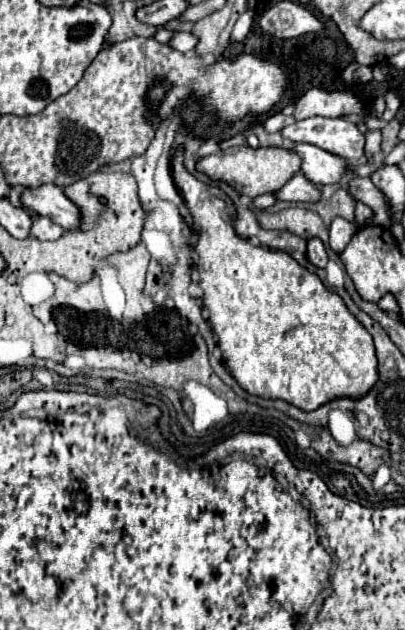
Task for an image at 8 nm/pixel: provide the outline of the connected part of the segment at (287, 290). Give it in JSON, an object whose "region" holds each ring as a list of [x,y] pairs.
{"region":[[[181,148],[173,158],[173,178],[183,192],[181,196],[193,222],[199,226],[199,232],[195,232],[197,244],[193,248],[199,254],[197,272],[201,276],[199,288],[203,290],[203,306],[209,310],[209,324],[219,338],[225,364],[239,386],[253,396],[285,400],[305,412],[317,410],[335,398],[363,398],[379,380],[375,346],[371,334],[343,306],[343,300],[335,292],[329,292],[315,274],[299,266],[287,252],[253,246],[249,240],[237,236],[233,230],[235,208],[231,200],[225,198],[219,188],[201,184],[183,168]]]}

